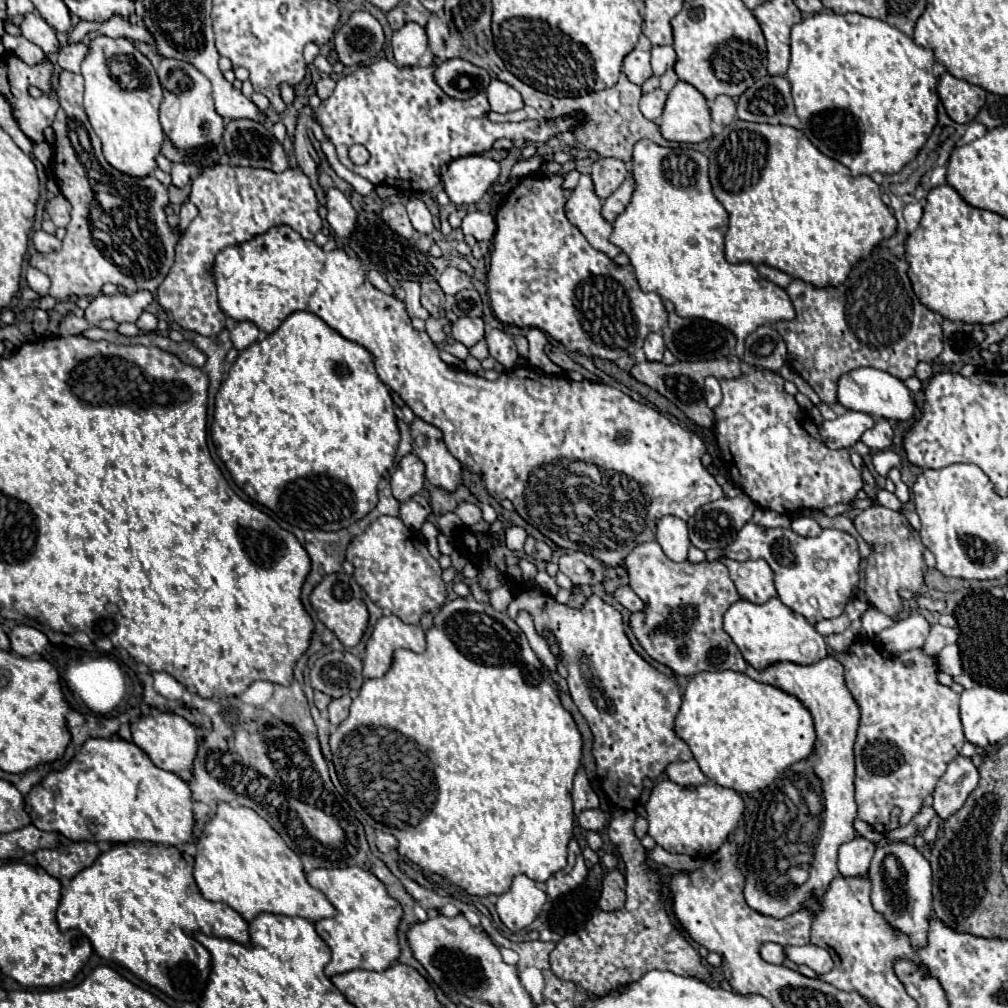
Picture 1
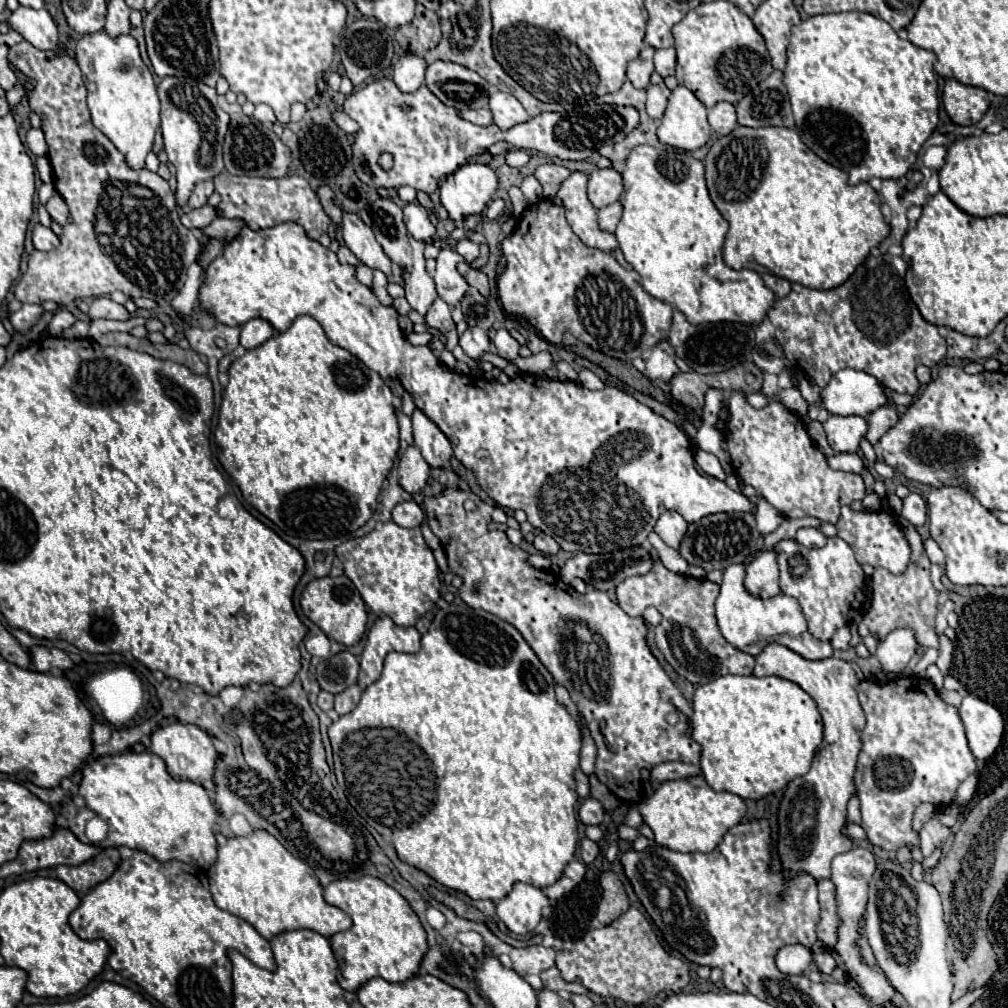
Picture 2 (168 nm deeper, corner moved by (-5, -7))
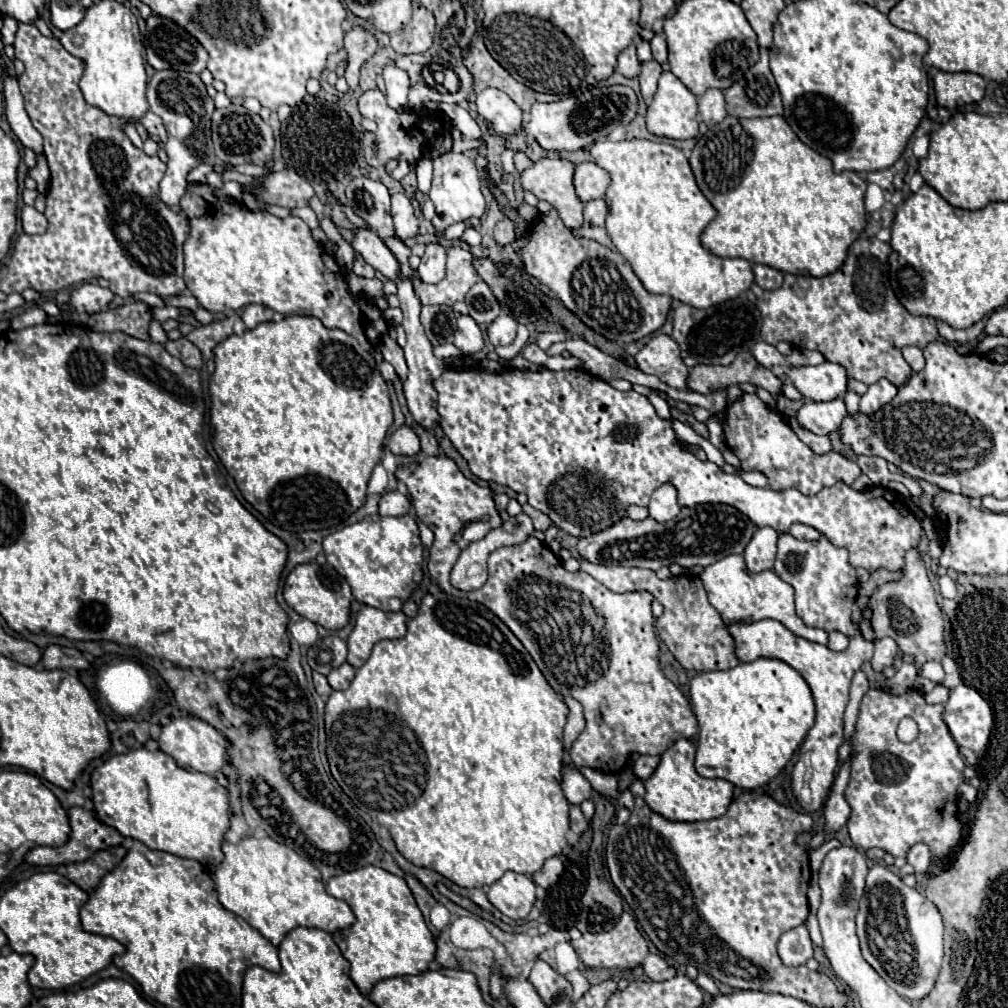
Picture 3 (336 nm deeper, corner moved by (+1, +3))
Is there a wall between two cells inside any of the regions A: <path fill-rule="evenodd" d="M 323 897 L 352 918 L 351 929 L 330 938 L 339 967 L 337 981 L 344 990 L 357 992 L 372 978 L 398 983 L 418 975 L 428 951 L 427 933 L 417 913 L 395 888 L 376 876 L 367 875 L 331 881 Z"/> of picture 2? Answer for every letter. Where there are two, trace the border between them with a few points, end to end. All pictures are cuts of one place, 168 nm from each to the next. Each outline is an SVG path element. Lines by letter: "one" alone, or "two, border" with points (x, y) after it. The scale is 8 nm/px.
A: one

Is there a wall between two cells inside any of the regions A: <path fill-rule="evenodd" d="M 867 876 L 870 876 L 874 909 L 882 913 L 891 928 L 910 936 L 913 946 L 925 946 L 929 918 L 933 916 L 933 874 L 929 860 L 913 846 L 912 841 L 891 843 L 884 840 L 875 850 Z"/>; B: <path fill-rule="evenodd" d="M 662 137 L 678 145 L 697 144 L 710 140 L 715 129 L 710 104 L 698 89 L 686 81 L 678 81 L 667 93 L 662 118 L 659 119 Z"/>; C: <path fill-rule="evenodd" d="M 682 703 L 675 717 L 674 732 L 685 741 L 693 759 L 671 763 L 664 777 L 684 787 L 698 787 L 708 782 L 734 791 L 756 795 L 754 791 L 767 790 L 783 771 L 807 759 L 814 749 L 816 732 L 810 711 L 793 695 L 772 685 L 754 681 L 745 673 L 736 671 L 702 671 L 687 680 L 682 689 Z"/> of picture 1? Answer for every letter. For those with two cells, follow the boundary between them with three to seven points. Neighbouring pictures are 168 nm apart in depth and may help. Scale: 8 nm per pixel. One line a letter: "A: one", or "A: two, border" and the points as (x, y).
A: one
B: one
C: two, border (693, 757), (701, 772), (709, 781)

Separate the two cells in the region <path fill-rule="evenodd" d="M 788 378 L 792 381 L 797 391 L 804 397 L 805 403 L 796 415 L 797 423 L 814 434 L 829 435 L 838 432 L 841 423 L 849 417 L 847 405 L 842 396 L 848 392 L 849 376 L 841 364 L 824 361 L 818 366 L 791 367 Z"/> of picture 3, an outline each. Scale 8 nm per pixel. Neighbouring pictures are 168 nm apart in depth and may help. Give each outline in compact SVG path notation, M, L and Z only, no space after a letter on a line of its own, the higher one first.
M824 361L818 366L791 367L788 378L804 400L830 402L848 392L849 376L841 364Z
M835 398L830 402L806 399L804 406L797 412L796 420L801 427L814 434L829 435L832 432L837 433L847 417L847 405L843 398Z

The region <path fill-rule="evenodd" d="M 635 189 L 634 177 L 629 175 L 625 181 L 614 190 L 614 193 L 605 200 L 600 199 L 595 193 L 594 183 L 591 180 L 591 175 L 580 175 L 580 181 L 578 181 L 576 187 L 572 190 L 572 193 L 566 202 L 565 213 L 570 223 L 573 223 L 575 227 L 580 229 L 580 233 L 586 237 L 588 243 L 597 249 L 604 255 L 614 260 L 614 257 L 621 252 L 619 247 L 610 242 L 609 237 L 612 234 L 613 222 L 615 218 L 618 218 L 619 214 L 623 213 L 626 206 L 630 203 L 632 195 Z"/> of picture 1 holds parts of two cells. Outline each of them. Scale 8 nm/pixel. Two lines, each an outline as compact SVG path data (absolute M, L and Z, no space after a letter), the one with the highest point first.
M580 175L580 181L578 181L576 187L572 190L572 193L566 202L565 213L570 223L573 223L575 227L580 229L580 233L586 237L588 243L597 249L604 255L614 260L614 257L621 252L619 247L610 242L609 237L612 234L613 223L609 223L604 219L602 215L603 200L595 193L594 183L591 180L591 175Z
M629 175L610 197L603 200L602 215L606 221L613 223L615 218L618 218L618 215L623 213L623 210L626 209L626 206L631 201L634 189L634 177Z

